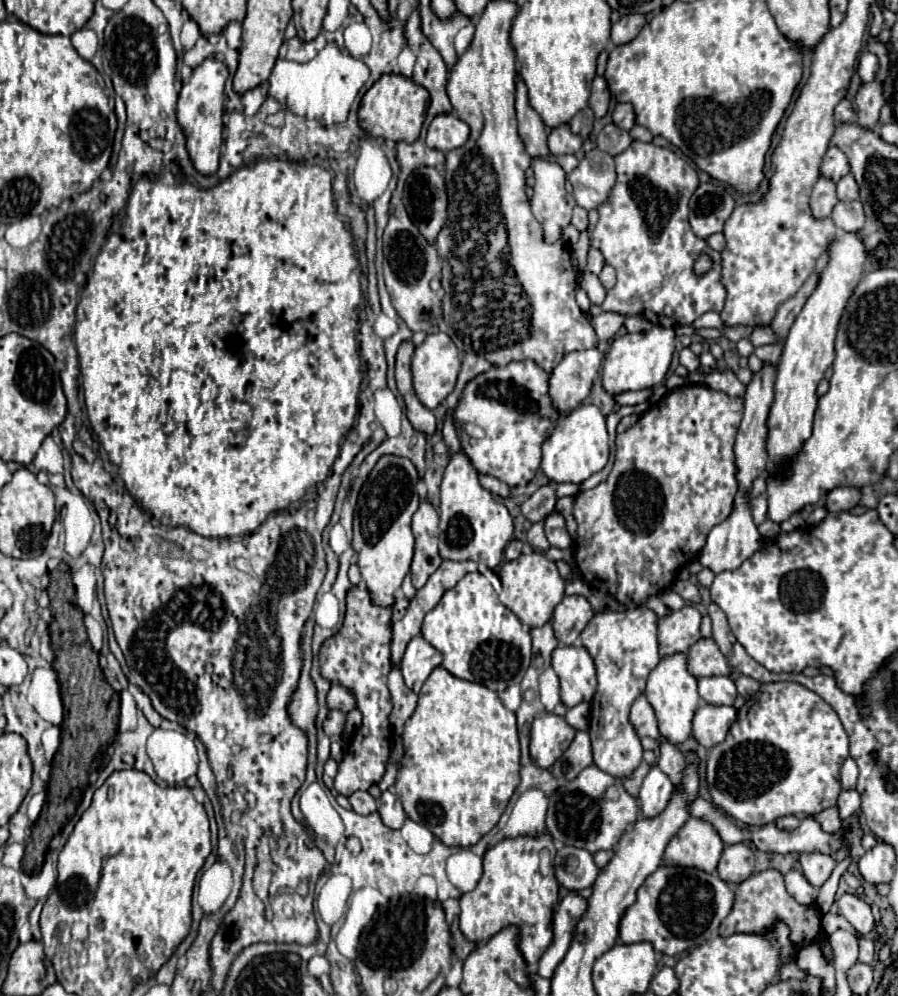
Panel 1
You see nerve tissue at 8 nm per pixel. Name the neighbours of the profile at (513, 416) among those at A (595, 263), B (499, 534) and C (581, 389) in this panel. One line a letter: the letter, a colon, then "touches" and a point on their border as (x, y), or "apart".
A: apart
B: touches (470, 461)
C: touches (551, 395)

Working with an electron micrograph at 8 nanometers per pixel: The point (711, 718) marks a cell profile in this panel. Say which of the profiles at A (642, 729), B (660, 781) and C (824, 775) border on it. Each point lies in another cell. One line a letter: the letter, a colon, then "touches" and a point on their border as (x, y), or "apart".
A: apart
B: apart
C: touches (727, 732)

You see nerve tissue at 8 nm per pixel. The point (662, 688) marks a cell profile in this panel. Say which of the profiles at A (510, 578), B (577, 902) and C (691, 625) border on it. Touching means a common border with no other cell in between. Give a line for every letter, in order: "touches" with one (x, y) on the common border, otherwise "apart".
A: apart
B: apart
C: touches (673, 654)

